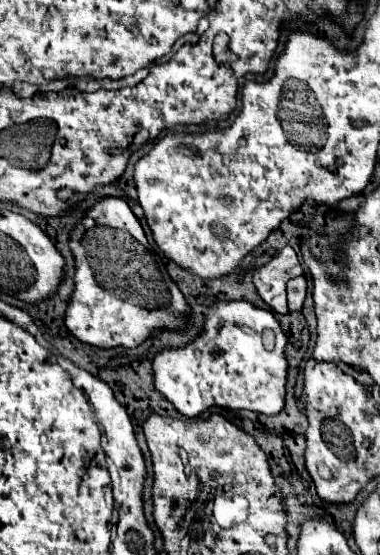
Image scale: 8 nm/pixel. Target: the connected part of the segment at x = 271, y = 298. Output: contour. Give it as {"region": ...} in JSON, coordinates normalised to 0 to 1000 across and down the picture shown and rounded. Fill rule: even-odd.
{"region":[[[747,445],[711,474],[684,481],[668,492],[668,514],[679,532],[711,550],[711,557],[732,568],[753,568],[753,510],[768,499],[795,495],[795,477],[768,445]]]}

